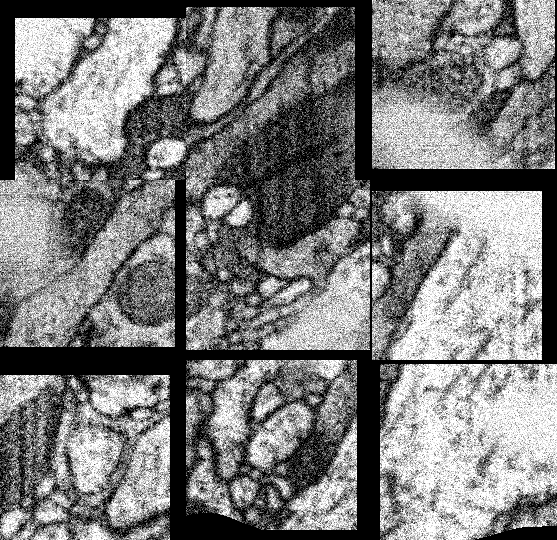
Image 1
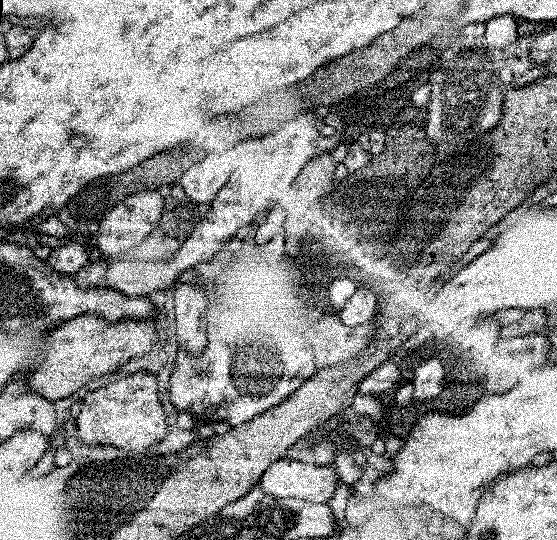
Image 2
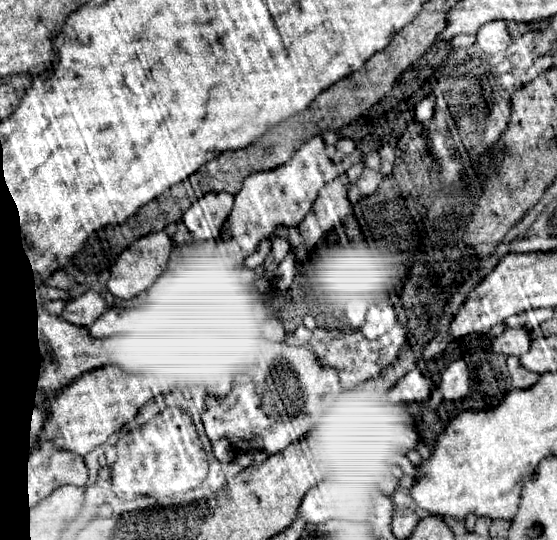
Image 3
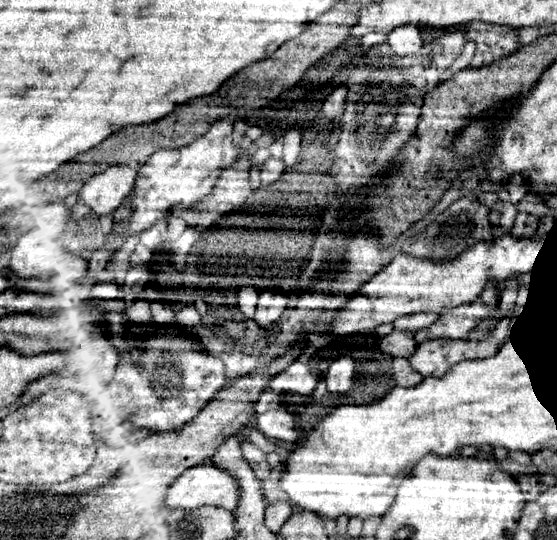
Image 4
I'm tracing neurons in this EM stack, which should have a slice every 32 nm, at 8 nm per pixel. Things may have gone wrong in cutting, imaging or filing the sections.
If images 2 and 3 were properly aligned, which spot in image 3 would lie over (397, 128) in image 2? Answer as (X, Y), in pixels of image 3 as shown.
(404, 145)

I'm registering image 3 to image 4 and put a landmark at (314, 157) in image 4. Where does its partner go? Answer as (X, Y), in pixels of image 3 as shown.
(410, 165)

